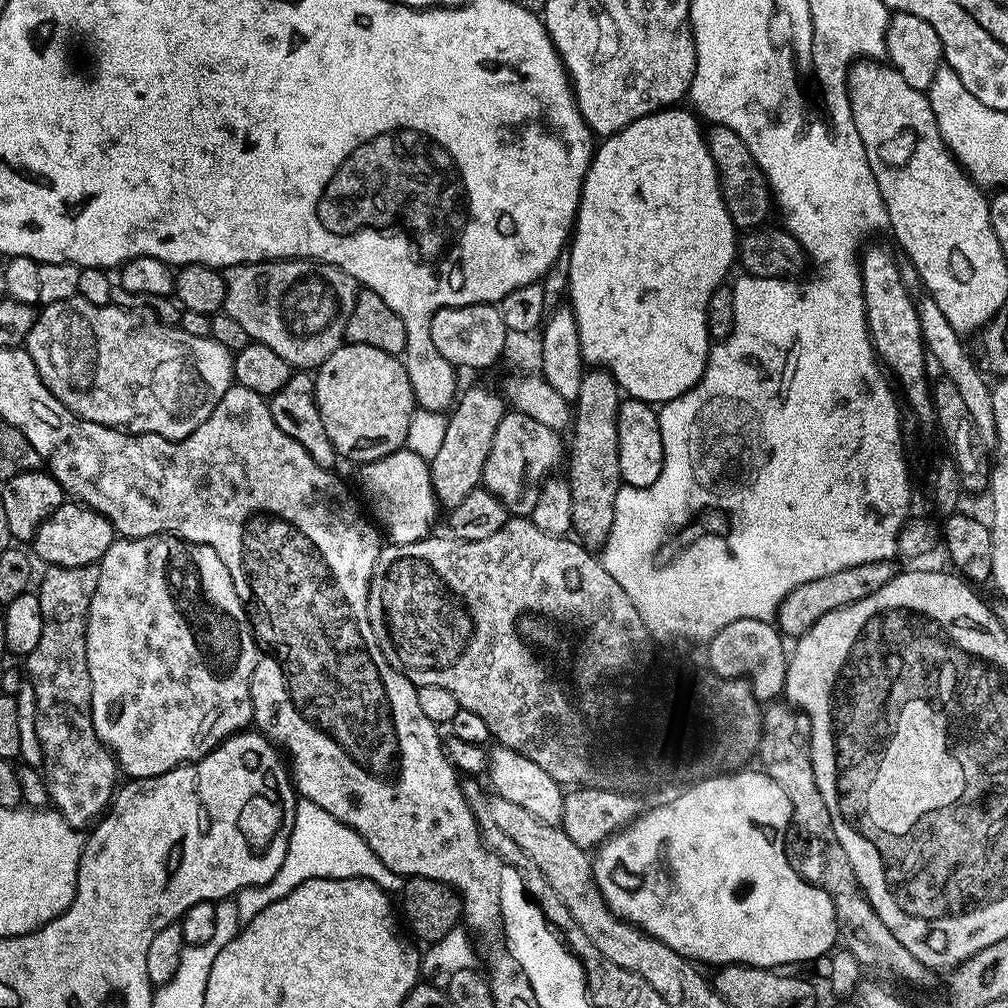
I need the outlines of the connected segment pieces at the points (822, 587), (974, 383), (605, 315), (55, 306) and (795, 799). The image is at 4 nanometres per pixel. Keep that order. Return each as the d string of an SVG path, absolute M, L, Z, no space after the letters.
M875 560L862 562L858 566L846 566L846 570L834 570L834 574L822 574L822 578L814 578L811 582L802 582L778 606L774 623L781 633L788 638L799 638L822 618L822 614L830 614L830 610L838 610L842 606L850 606L854 602L862 602L862 598L870 598L870 594L878 594L882 586L898 575L892 560Z
M927 294L919 297L916 309L918 310L918 322L922 326L922 338L926 345L926 351L936 364L941 368L943 375L958 386L966 406L970 406L970 414L974 414L974 422L978 422L978 434L982 434L984 443L992 446L996 442L996 419L994 418L994 406L992 405L993 385L984 381L985 373L972 361L972 356L968 353L968 348L963 344L961 333L950 326L950 321L946 314L942 314L942 309L938 307L938 302Z
M684 106L661 108L659 112L646 118L638 118L630 122L621 132L607 137L604 144L595 149L584 185L580 191L580 208L576 211L574 231L570 237L572 253L570 254L570 274L567 299L574 318L578 322L578 338L582 346L582 354L589 365L605 368L616 379L616 387L631 399L644 400L653 406L663 406L669 400L686 394L702 378L708 361L710 337L706 326L706 306L710 302L710 294L725 283L732 264L738 260L738 229L732 225L730 214L726 210L726 202L720 193L720 179L714 166L714 158L710 158L705 129L700 129L701 121L695 111Z
M77 294L66 302L54 302L53 304L43 305L39 309L34 326L30 330L26 341L26 354L34 358L34 366L42 378L42 382L48 387L49 393L56 397L57 404L63 404L67 411L71 412L73 417L89 420L102 428L118 428L128 434L151 434L161 436L170 442L182 442L186 437L191 436L194 430L202 426L210 418L210 414L216 412L217 406L224 403L226 390L234 386L234 377L232 374L233 353L226 350L218 342L214 342L211 336L206 338L194 338L194 334L186 334L178 326L166 324L159 319L144 321L135 311L115 307L112 304L106 306L94 306L86 302Z
M772 702L763 709L760 717L760 746L758 749L759 767L767 776L774 778L782 790L786 790L786 798L790 798L792 807L792 824L800 827L808 836L813 836L815 845L831 847L836 841L834 826L830 814L826 810L826 801L822 798L822 790L818 790L818 782L814 778L814 766L810 758L810 722L808 715L792 707L787 702Z

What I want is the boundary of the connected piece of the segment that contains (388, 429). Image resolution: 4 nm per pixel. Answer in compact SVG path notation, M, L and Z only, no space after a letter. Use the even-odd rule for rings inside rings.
M341 344L326 362L315 369L316 401L318 414L322 414L322 426L326 426L326 434L330 434L330 442L334 442L337 457L353 460L356 466L363 466L376 459L386 458L395 451L403 449L407 442L407 430L410 429L411 416L418 408L414 398L414 390L410 386L410 378L404 369L403 359L386 354L382 350L374 350L374 346L361 344Z

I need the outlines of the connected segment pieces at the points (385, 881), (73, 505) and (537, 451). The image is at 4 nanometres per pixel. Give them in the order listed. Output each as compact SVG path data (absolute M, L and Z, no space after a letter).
M303 798L297 799L294 826L286 850L286 858L282 862L282 866L278 866L278 874L274 874L274 878L270 878L270 882L259 884L253 888L243 888L242 891L236 893L234 897L236 908L232 908L228 912L229 933L239 932L242 921L253 920L258 913L266 910L266 906L286 898L286 894L290 894L295 888L302 886L302 882L345 880L346 878L369 880L389 894L399 893L406 883L405 877L390 870L390 866L386 866L386 862L382 862L382 858L378 858L378 854L374 854L374 850L370 850L370 846L366 846L366 842L353 828L338 822L338 818L334 818L334 814L326 814L326 810L322 810L322 806Z
M66 502L58 506L58 510L54 510L54 514L42 522L42 526L38 526L36 535L30 541L30 548L33 548L31 551L37 561L45 560L43 563L53 568L86 566L99 564L106 550L110 550L113 539L112 523L101 512L95 512L79 502Z
M505 411L494 432L494 442L490 442L490 454L486 454L483 488L497 496L513 517L531 517L541 486L565 459L566 444L560 440L563 440L561 433L550 430L550 426L542 426L542 422L534 422L534 418L526 418L521 412Z

